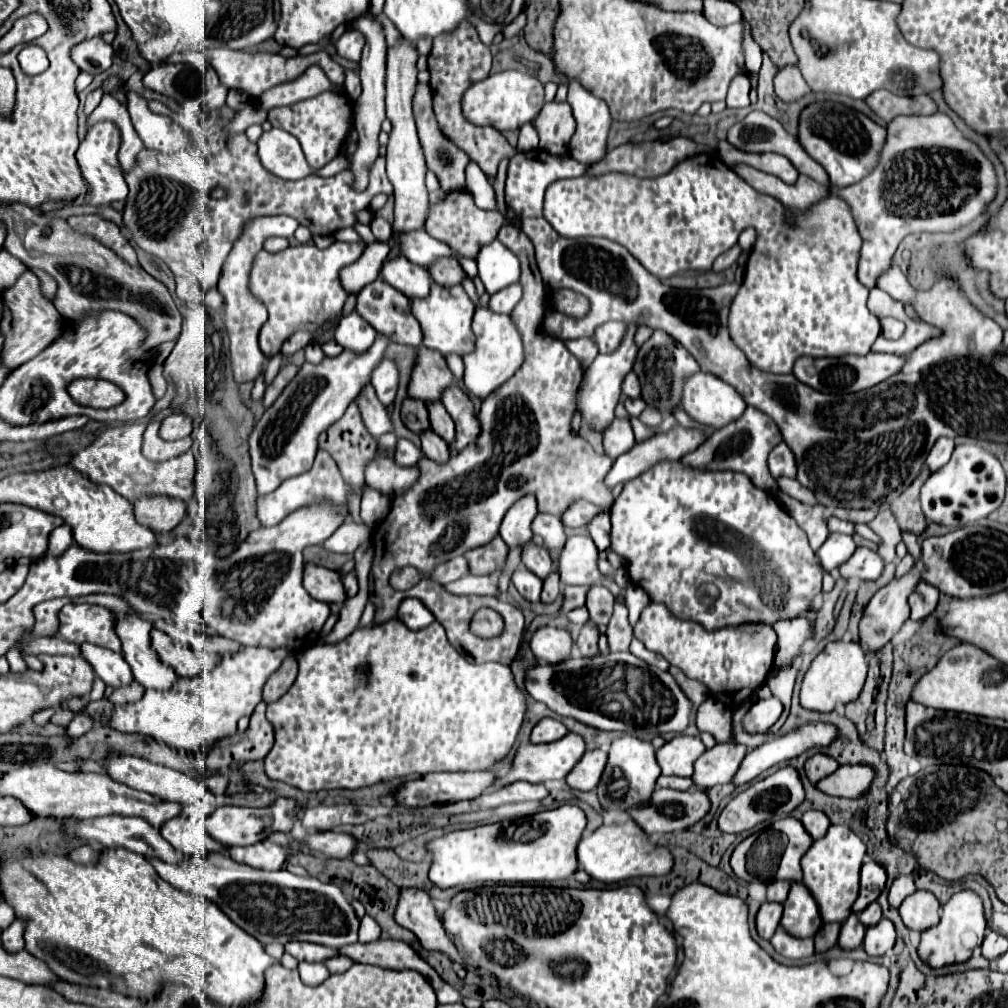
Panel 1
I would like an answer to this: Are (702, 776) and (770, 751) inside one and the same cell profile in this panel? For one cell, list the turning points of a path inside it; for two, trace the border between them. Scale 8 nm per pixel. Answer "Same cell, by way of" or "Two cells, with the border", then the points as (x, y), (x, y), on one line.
Two cells, with the border (731, 783), (733, 776), (735, 776), (737, 770), (739, 770), (739, 766), (741, 765), (741, 762), (743, 761), (743, 758), (746, 756), (747, 752)

